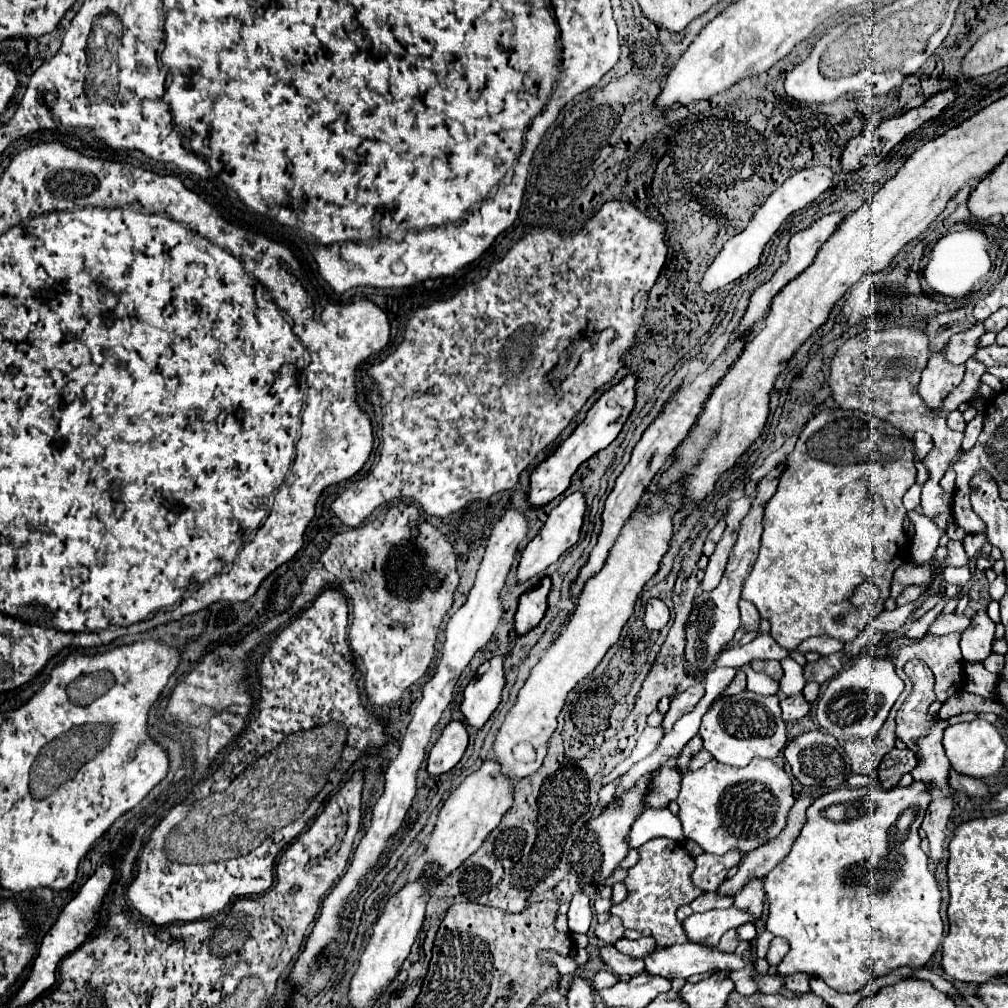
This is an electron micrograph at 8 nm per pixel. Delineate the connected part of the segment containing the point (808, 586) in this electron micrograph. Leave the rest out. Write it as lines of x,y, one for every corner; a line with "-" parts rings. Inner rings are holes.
823,409
819,411
803,429
803,433
797,439
795,451
787,457
787,469
779,479
779,487
777,493
769,499
767,507
765,507
765,517
763,517
763,537
761,537
761,549
759,549
759,557
749,573
749,577
743,583
743,599
751,601
761,617
769,619
771,623
771,637
787,651
793,651
799,647
801,641
813,637
813,635
827,635
827,637
835,637
843,643
855,639
861,631
865,631
865,627
871,623
873,617
877,617
883,611
883,603
889,597
889,585
893,579
895,569
909,559
909,539
903,531
903,519
905,519
905,507
901,503
903,495
907,493
907,489
915,483
915,453
913,453
913,441
907,437
901,437
903,433
899,429
895,429
891,423
877,419
873,415
867,415
865,411
851,411
851,409
-
861,583
873,583
879,589
879,599
869,603
867,607
855,607
851,605
851,595
853,591
861,585

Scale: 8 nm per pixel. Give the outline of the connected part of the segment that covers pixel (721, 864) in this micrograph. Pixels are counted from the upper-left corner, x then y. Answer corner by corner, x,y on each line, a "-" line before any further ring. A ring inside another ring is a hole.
727,851
727,855
701,853
699,857
695,857
697,867
693,871
693,885
703,891
717,891
725,881
727,871
733,865
739,865
741,857
743,855
739,855
739,851

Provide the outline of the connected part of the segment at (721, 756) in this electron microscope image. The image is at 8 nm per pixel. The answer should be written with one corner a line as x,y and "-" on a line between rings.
743,691
735,697
717,699
709,707
707,715
703,715
699,735
703,737
703,747
713,755
713,759
733,767
745,767
753,757
775,759
787,743
779,699
775,695
759,697
751,691

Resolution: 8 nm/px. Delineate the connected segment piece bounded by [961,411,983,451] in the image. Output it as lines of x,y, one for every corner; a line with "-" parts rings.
979,411
979,415
971,423
967,423
967,427
965,427
965,439
963,439
961,449
969,451
975,445
975,441
977,441
981,431
983,431
983,411

